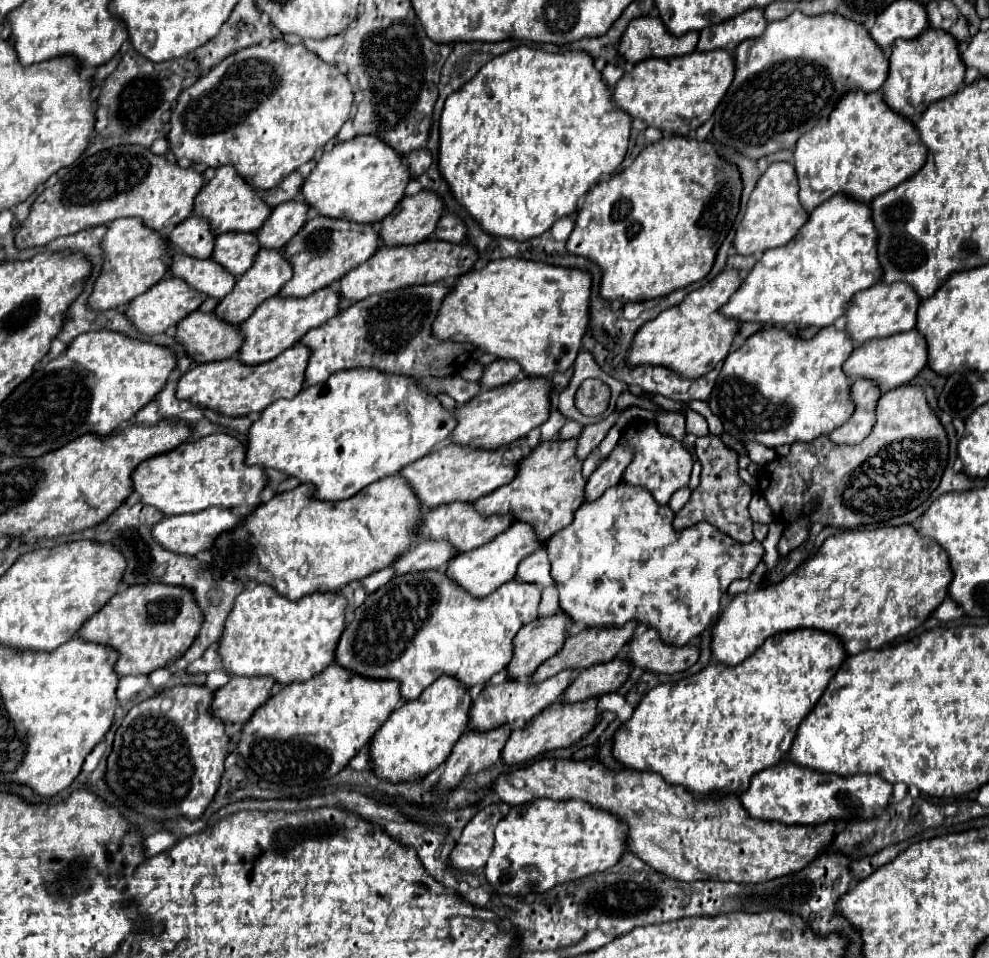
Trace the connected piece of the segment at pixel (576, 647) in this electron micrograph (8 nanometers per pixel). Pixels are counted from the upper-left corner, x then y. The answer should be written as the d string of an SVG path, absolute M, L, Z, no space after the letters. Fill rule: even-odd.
M624 625L622 629L584 629L584 631L580 631L576 637L566 639L564 647L554 657L550 657L546 663L542 663L536 669L536 673L530 677L532 683L540 683L546 677L556 675L564 669L582 671L582 669L588 669L588 667L594 667L594 665L600 665L600 663L606 663L606 661L614 659L620 653L620 649L626 645L626 641L630 641L634 629L636 629L636 625Z

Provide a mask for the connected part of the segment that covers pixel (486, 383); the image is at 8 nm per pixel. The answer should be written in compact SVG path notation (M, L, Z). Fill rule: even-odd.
M496 359L490 365L484 367L482 377L480 377L480 387L482 389L490 389L490 387L500 387L506 385L512 377L516 377L520 373L520 367L514 361L504 361L504 359Z

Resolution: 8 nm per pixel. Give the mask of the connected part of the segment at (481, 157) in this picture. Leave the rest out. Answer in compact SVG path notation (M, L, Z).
M526 45L508 51L504 55L494 57L490 63L486 63L464 87L454 91L446 103L444 111L440 115L440 151L438 151L438 169L442 179L448 183L452 197L456 199L458 205L462 205L468 215L480 225L484 233L490 237L504 237L504 239L514 239L514 241L528 241L532 237L542 235L548 231L554 221L570 215L572 211L578 209L578 201L582 195L592 187L592 183L598 183L602 179L608 179L610 173L622 163L626 149L628 149L628 137L630 137L630 117L622 113L620 109L614 107L608 87L602 81L600 71L594 69L594 61L588 53L584 51L568 51L568 53L544 53L530 49Z

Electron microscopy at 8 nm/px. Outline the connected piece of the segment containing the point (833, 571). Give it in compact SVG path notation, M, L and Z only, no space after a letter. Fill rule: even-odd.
M902 525L876 531L844 531L828 537L822 547L784 581L758 587L750 593L734 595L714 623L710 653L716 663L738 665L748 655L752 655L766 641L766 637L802 627L820 629L838 637L844 645L846 655L856 655L866 649L878 649L922 625L926 617L946 599L948 583L950 565L946 561L946 553L942 553L942 547L938 547L936 541L918 537L914 527Z

